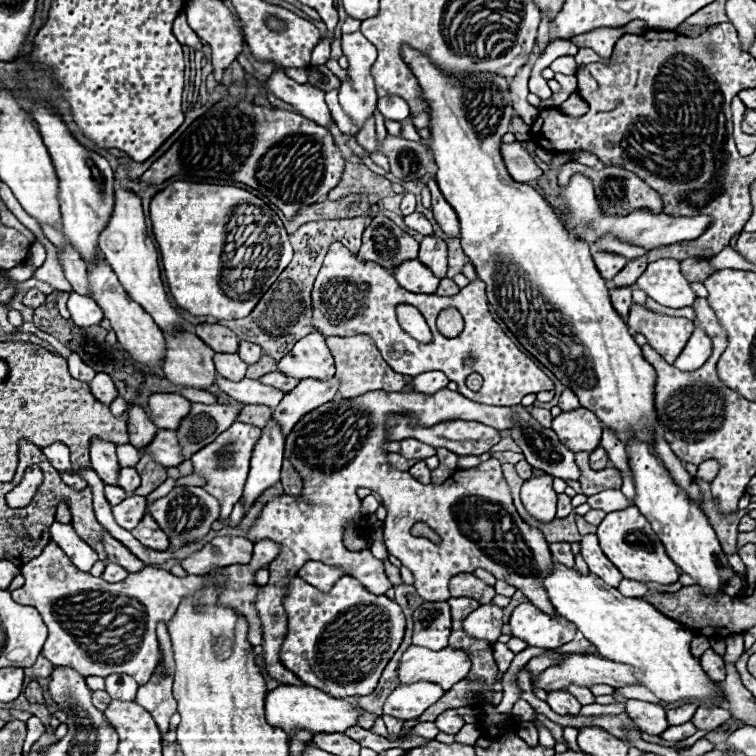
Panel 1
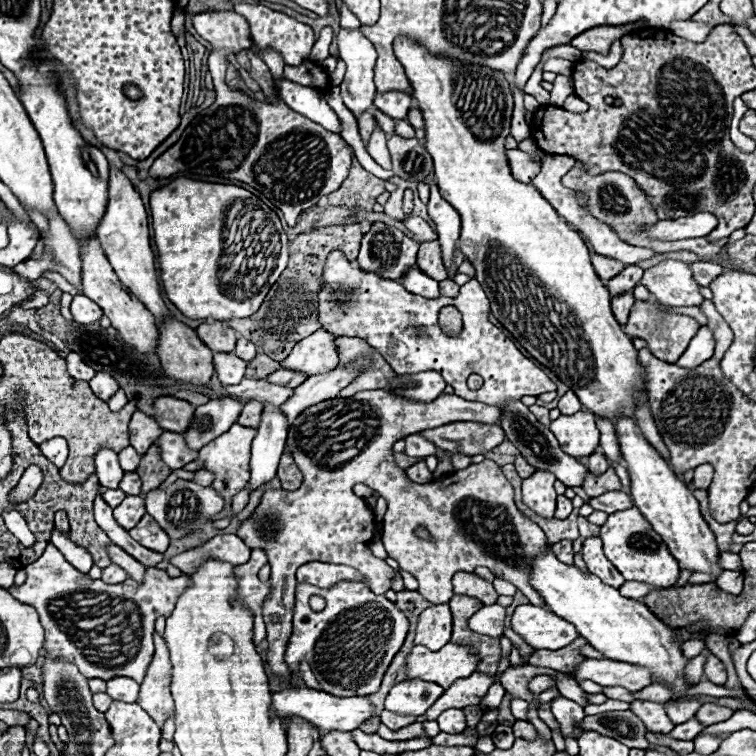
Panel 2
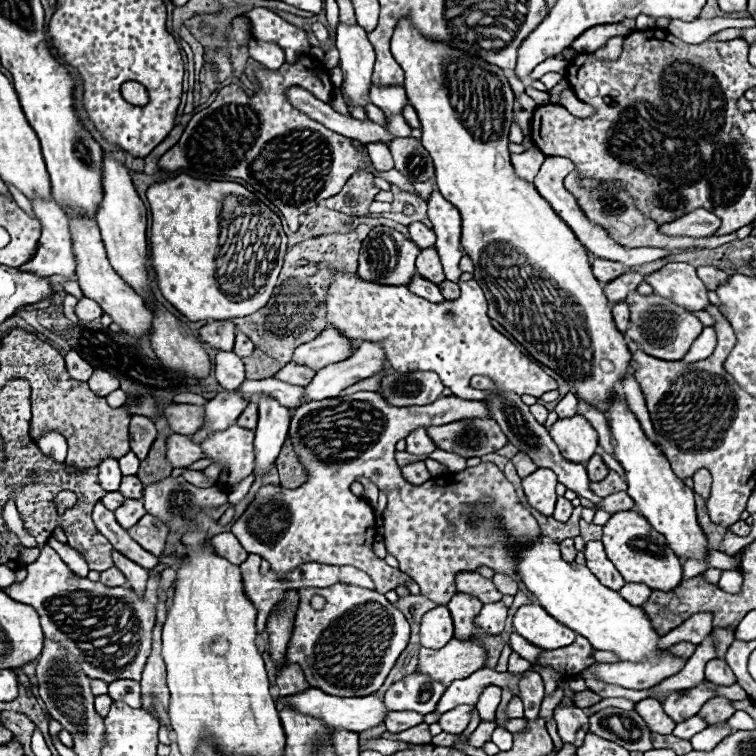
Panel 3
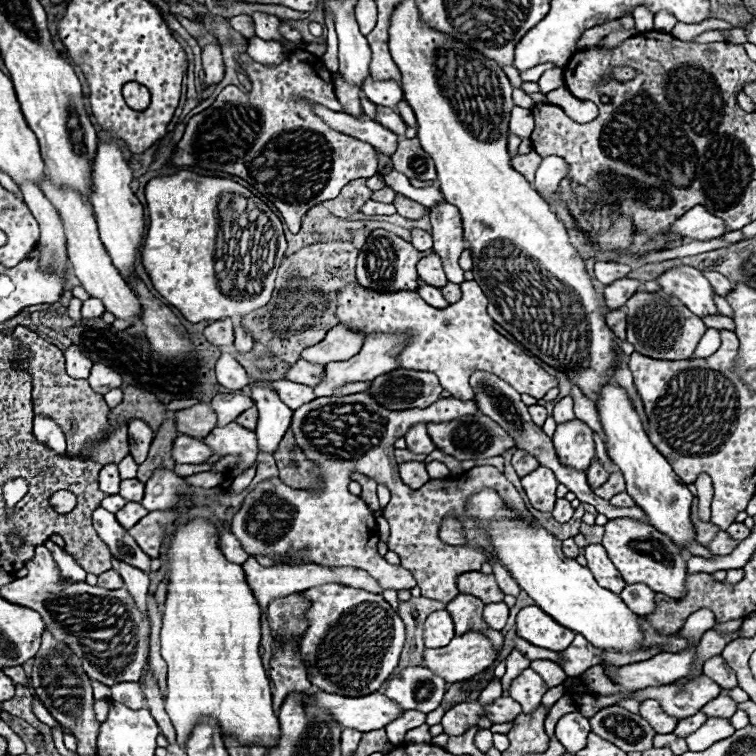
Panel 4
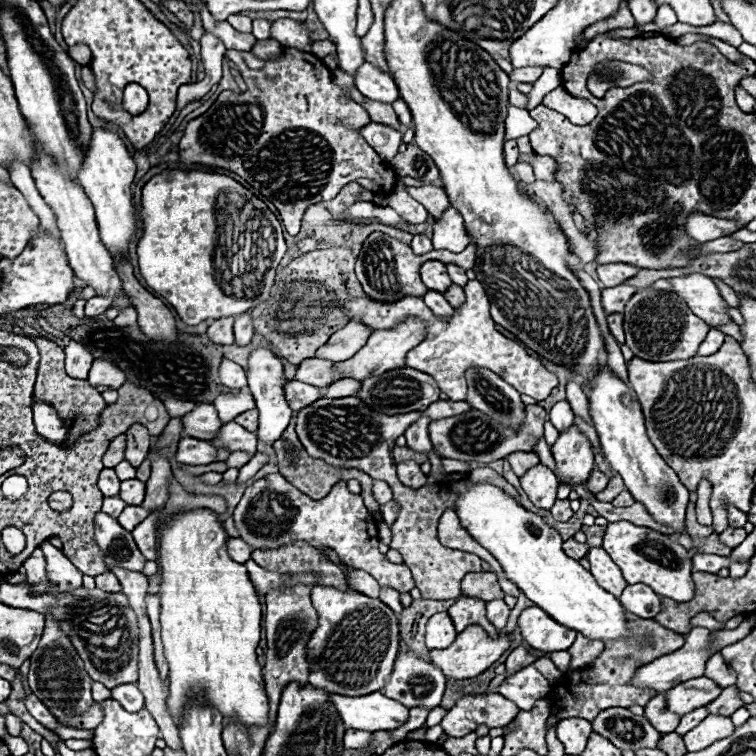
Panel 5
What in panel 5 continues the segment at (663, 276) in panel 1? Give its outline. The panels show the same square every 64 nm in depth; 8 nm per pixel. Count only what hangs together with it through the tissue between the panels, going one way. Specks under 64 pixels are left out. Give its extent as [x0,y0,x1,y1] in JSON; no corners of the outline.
[668,272,730,326]

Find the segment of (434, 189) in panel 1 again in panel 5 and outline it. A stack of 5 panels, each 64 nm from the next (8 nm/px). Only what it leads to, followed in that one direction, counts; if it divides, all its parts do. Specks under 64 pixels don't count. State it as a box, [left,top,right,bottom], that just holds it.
[432,208,470,286]

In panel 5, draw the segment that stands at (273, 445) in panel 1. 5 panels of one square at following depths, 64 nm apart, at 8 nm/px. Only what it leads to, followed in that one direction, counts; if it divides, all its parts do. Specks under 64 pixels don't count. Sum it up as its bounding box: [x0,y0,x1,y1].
[248,348,292,446]

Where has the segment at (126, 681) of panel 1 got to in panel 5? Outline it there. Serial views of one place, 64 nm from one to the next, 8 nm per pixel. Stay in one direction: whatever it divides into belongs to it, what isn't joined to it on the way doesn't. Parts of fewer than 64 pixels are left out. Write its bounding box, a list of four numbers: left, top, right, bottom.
[112,684,144,712]

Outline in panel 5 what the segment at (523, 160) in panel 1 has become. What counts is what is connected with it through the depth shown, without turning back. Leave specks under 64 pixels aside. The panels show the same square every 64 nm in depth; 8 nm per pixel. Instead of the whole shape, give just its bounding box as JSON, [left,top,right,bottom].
[514,162,534,184]

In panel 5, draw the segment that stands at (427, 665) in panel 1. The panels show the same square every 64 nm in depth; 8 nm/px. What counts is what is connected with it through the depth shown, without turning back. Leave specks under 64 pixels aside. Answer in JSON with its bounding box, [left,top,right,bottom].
[430,626,508,680]

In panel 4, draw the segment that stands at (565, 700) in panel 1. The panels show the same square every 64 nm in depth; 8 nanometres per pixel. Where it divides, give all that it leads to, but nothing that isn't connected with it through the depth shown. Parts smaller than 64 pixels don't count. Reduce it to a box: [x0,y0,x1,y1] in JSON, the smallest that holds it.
[556,712,590,754]

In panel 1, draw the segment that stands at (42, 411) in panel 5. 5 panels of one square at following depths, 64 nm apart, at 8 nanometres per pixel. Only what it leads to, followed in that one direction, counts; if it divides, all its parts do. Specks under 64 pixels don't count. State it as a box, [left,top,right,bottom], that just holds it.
[42,442,74,474]

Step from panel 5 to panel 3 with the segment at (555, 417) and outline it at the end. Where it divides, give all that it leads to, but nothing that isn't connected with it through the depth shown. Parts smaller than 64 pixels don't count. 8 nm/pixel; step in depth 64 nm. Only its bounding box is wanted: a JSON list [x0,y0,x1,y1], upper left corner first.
[556,392,578,418]

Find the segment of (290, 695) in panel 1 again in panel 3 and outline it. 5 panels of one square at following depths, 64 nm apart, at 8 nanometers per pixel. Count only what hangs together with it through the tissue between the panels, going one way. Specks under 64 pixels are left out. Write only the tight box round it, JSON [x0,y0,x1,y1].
[276,688,388,732]

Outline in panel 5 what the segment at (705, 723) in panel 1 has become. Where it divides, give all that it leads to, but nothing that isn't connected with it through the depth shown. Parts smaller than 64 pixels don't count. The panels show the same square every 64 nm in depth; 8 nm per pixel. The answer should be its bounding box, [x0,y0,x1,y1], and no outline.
[708,686,744,716]

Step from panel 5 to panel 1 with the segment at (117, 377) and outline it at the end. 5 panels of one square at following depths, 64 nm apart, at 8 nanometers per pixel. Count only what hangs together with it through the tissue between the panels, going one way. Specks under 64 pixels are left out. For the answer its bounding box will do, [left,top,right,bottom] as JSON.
[90,372,118,404]

